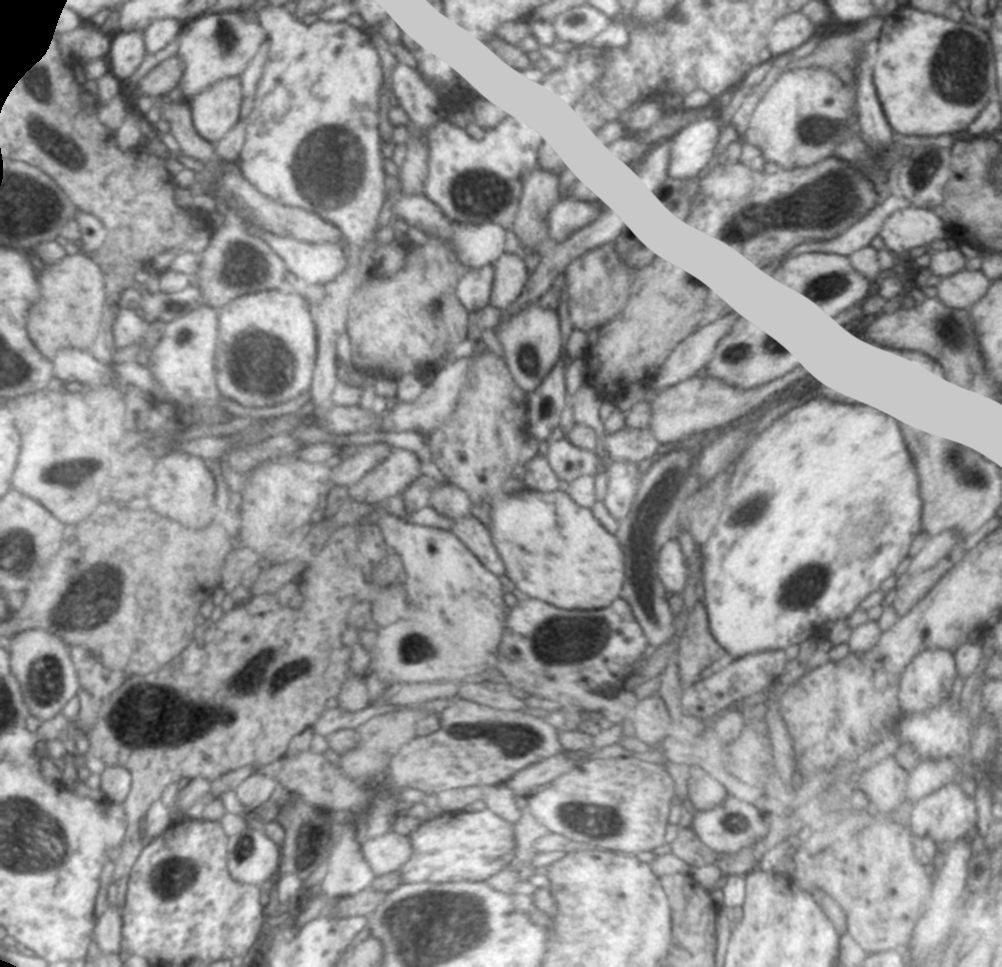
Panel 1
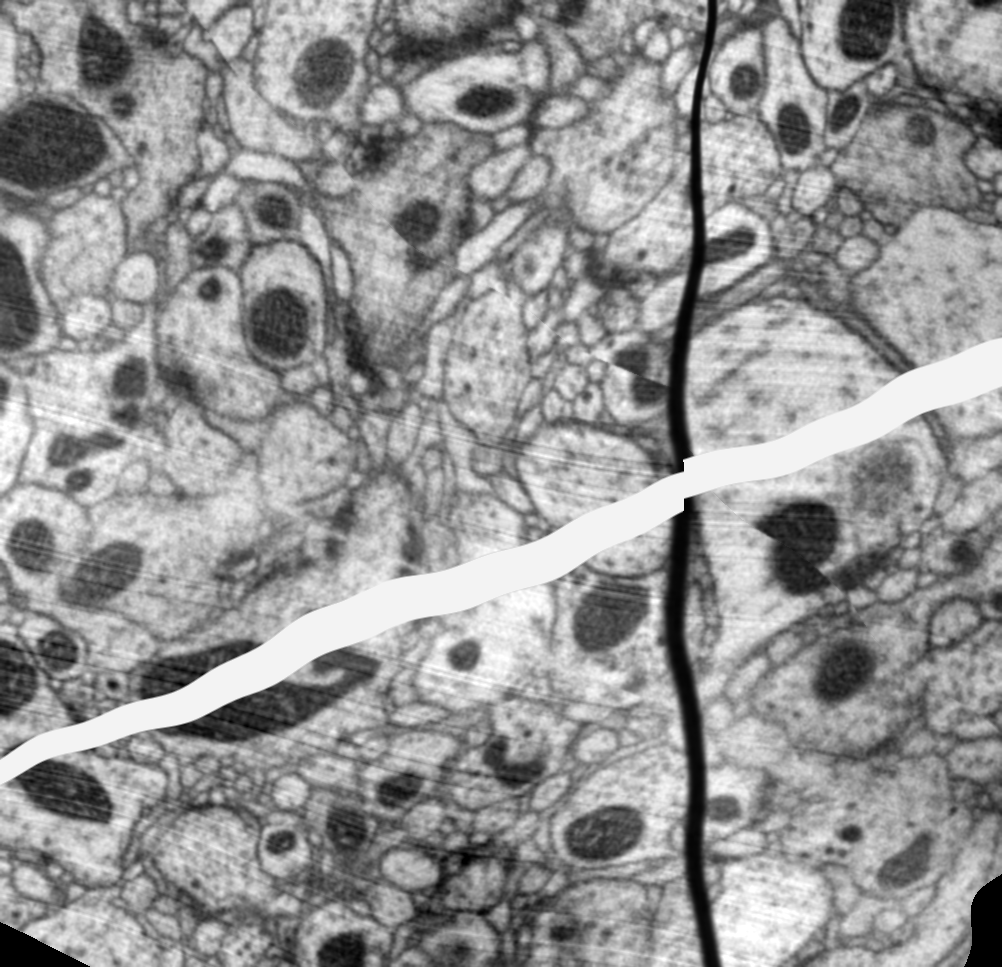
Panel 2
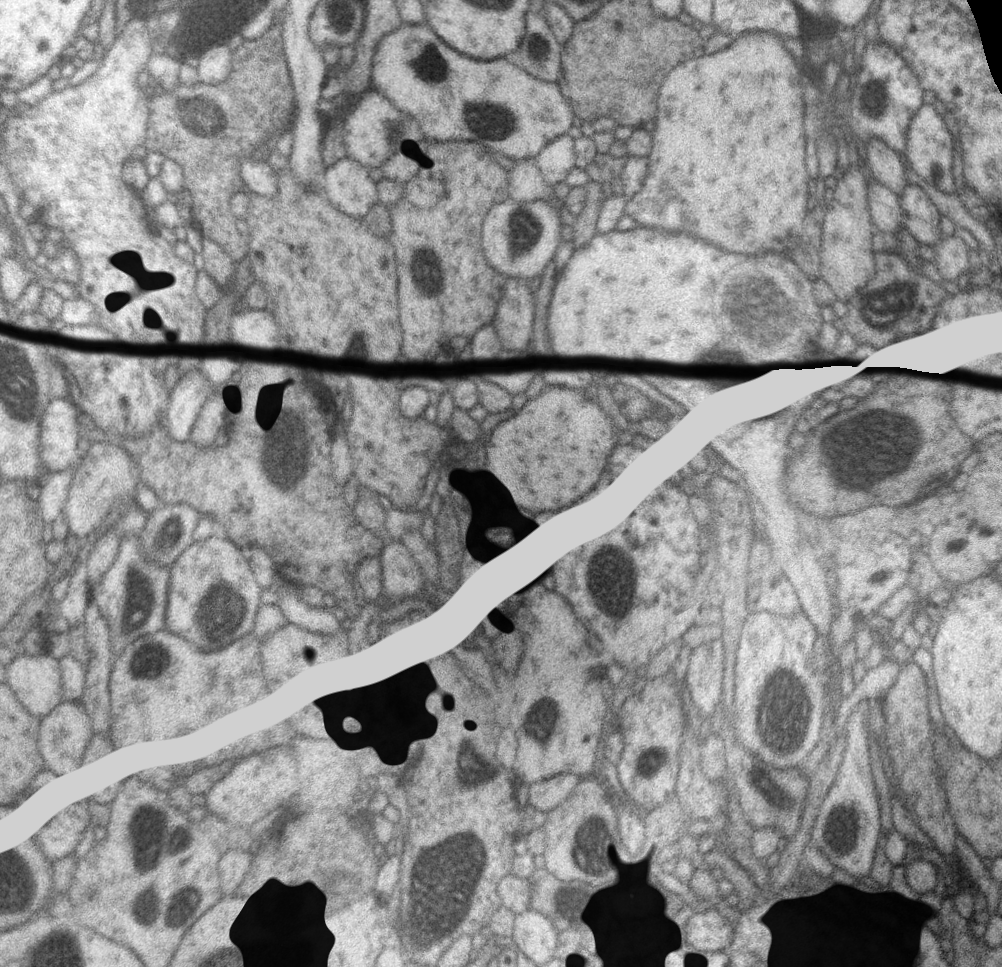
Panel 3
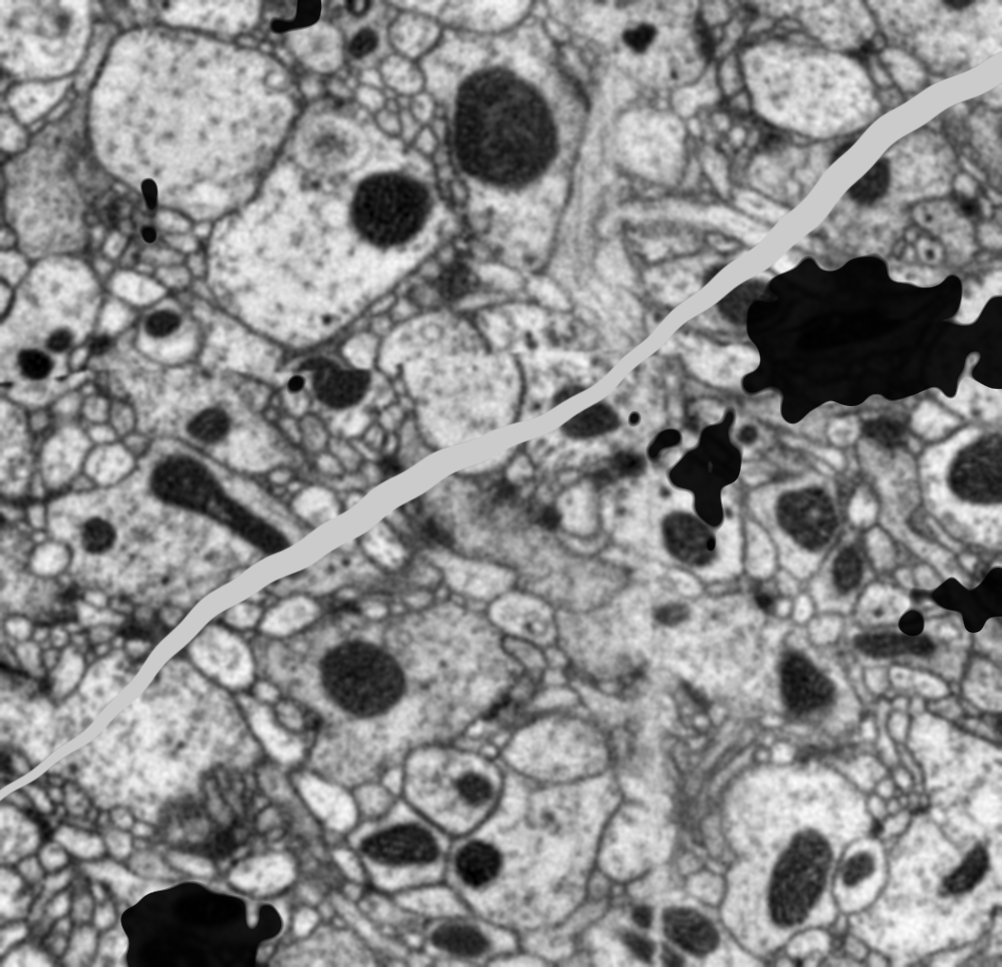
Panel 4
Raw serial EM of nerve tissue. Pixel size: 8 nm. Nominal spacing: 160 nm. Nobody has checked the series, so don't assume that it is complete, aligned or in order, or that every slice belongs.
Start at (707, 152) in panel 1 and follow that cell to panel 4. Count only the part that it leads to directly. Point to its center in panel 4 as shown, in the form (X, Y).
(106, 465)

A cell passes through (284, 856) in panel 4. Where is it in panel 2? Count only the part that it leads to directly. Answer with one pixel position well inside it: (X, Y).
(229, 34)

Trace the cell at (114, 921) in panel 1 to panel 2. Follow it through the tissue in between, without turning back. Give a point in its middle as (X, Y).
(138, 895)

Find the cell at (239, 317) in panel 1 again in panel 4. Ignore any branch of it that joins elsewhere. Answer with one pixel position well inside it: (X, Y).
(452, 788)

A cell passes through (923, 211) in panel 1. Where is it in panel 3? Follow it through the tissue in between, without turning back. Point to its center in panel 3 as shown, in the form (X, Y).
(556, 159)

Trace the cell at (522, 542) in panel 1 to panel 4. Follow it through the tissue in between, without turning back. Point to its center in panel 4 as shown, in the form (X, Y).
(460, 367)

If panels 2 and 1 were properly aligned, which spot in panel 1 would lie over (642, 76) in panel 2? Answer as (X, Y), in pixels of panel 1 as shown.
(643, 129)

